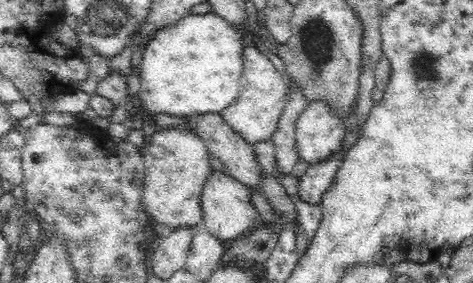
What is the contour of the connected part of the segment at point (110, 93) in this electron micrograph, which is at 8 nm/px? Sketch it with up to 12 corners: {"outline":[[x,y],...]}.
{"outline":[[111,70],[94,94],[114,105],[110,124],[129,119],[129,91],[123,74]]}

